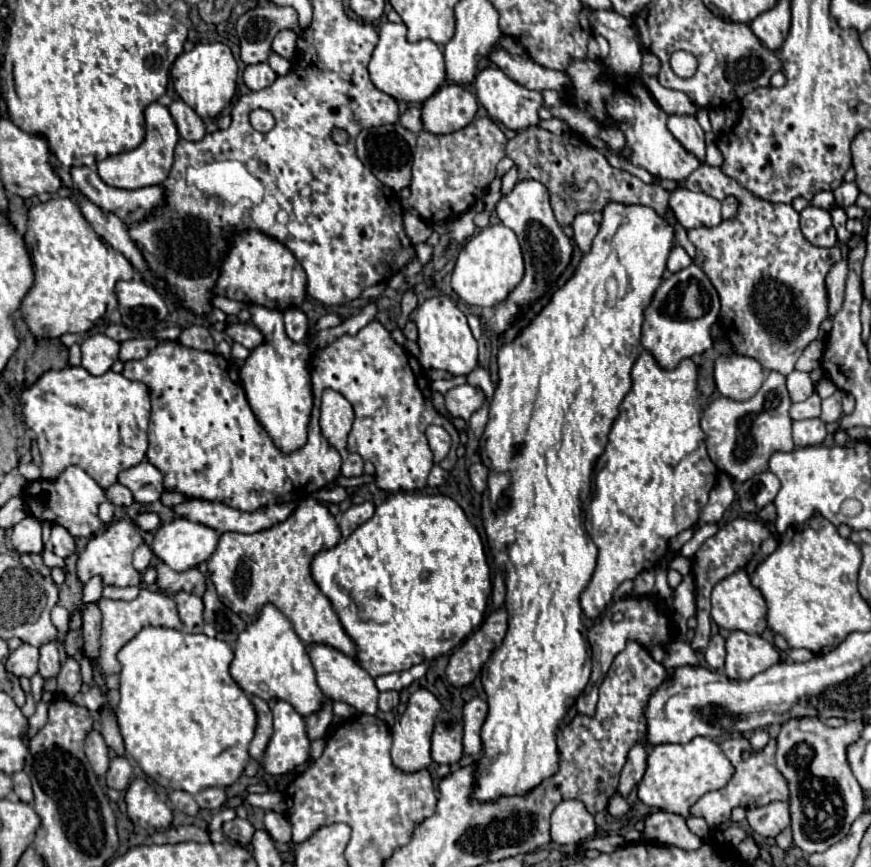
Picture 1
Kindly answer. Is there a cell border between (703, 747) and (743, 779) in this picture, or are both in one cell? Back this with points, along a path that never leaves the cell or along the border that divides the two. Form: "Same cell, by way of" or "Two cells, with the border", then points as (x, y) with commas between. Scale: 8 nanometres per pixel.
Two cells, with the border (711, 831), (703, 818), (693, 817), (690, 814), (690, 808), (704, 794), (727, 786), (735, 774), (732, 762), (726, 758), (720, 745)

